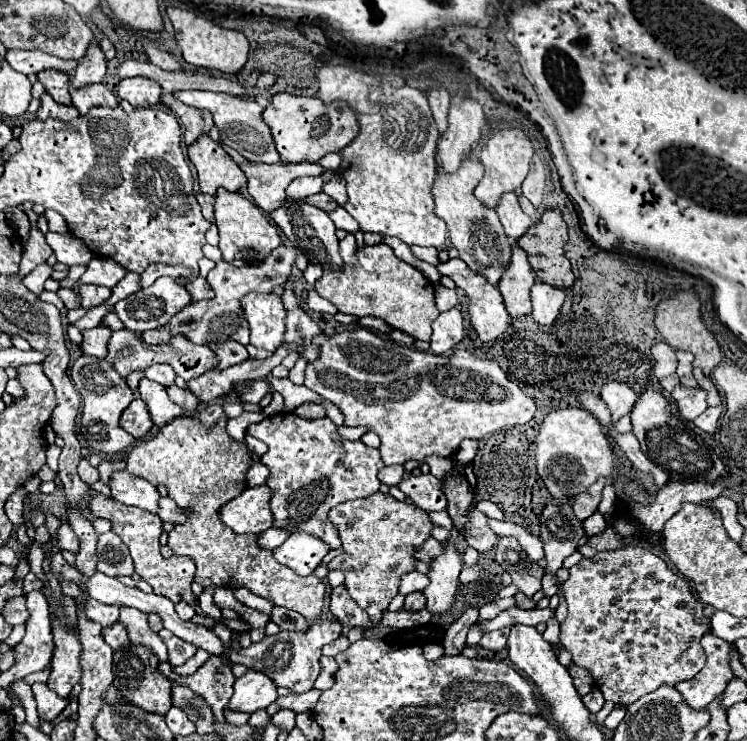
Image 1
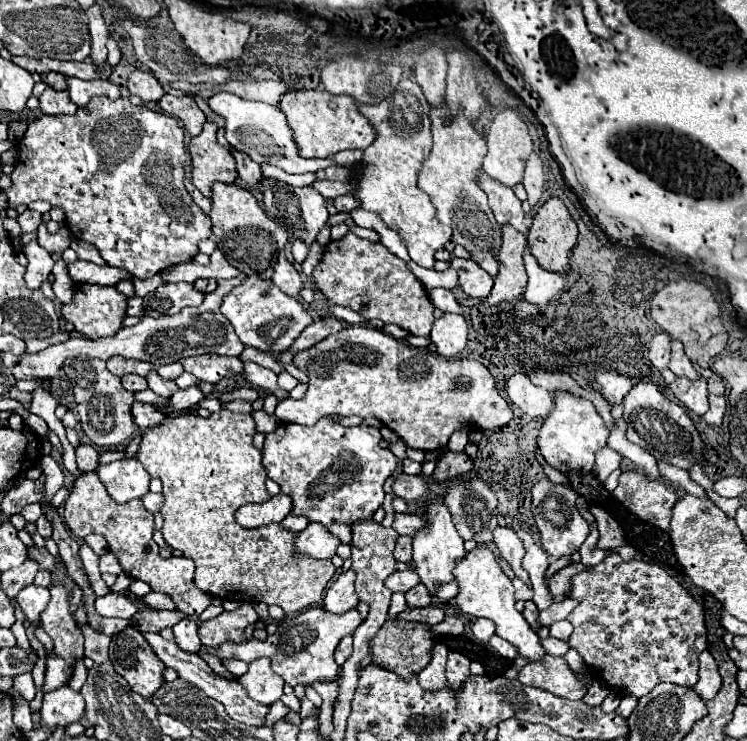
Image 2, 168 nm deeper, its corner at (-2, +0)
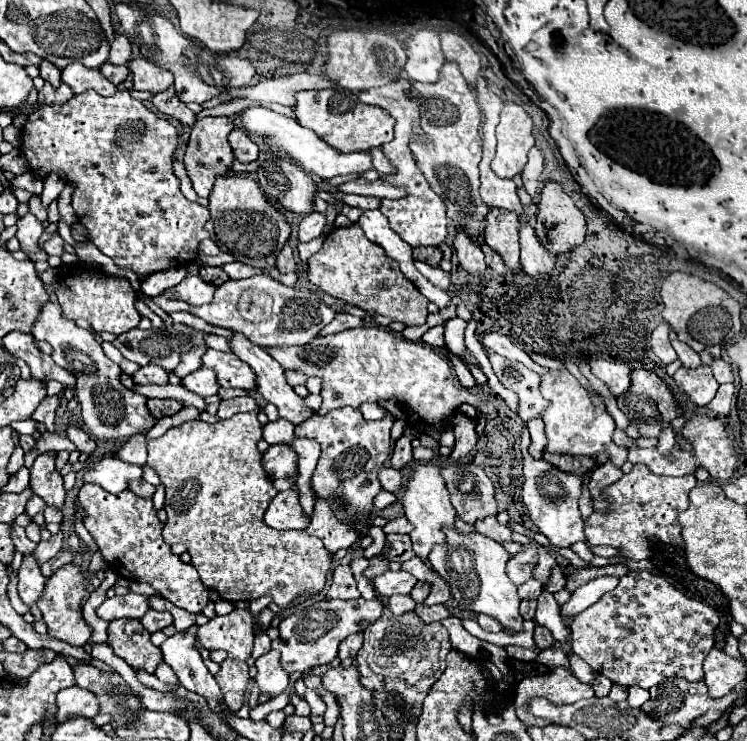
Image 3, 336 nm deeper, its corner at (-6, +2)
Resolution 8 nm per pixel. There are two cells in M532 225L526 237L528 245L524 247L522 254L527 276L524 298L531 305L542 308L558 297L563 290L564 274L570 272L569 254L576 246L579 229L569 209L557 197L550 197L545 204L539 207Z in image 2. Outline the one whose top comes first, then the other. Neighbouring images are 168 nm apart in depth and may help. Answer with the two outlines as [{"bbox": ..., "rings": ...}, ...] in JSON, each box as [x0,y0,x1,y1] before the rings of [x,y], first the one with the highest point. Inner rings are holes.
[{"bbox":[526,197,579,274],"rings":[[[550,197],[545,204],[542,204],[533,218],[533,226],[526,239],[530,246],[531,253],[537,258],[537,262],[545,270],[566,274],[570,272],[569,254],[576,246],[579,229],[569,209],[563,201],[557,197]]]},{"bbox":[523,245,564,308],"rings":[[[526,245],[523,252],[524,270],[527,276],[527,287],[524,290],[524,298],[538,308],[547,306],[558,297],[563,290],[564,274],[545,270],[537,262],[530,246]]]}]

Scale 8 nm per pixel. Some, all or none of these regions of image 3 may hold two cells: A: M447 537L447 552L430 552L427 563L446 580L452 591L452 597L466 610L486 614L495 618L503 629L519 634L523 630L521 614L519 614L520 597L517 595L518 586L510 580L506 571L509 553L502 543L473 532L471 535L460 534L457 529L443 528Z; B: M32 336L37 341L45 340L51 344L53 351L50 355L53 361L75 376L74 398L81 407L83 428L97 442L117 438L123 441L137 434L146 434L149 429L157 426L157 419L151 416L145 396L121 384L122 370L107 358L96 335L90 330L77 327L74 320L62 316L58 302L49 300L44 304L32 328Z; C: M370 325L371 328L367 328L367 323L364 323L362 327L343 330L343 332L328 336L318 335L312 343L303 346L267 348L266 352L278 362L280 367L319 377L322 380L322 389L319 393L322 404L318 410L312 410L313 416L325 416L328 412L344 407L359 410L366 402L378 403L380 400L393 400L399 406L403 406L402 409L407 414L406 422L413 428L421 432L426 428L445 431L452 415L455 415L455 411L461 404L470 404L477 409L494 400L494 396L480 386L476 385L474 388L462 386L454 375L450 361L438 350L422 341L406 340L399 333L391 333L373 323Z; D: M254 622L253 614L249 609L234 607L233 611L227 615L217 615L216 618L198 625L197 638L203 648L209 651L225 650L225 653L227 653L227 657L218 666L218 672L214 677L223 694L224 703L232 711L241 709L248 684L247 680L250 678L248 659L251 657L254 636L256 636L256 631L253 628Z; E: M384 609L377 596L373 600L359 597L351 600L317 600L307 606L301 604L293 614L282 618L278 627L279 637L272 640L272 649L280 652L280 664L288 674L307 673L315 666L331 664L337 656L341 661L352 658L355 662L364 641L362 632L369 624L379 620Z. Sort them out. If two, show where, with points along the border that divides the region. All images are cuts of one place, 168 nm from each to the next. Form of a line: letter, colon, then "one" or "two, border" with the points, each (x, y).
A: one
B: one
C: one
D: one
E: two, border (361, 633), (350, 633), (347, 635), (337, 646), (338, 655)

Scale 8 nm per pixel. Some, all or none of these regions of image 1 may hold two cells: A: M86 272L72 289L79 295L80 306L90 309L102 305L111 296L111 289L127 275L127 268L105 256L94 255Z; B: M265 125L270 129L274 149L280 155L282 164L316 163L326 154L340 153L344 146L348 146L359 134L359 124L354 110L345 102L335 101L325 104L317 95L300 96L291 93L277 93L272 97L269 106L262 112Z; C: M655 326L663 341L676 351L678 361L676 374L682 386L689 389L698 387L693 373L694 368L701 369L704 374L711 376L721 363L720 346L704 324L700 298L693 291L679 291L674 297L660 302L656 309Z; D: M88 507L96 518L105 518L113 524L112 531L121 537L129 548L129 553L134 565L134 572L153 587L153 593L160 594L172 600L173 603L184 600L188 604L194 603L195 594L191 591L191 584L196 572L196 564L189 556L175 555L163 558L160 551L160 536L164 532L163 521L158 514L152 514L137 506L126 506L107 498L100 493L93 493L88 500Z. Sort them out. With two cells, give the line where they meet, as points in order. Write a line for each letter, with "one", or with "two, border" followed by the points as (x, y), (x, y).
A: two, border (110, 289), (104, 285), (80, 283), (77, 286), (78, 292)
B: one
C: two, border (676, 351), (679, 349), (689, 351), (693, 355), (692, 365), (694, 367)
D: one

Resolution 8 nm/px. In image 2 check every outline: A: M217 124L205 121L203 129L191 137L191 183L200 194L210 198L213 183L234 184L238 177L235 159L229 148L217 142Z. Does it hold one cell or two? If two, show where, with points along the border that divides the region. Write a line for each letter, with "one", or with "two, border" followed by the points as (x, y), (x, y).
A: one

